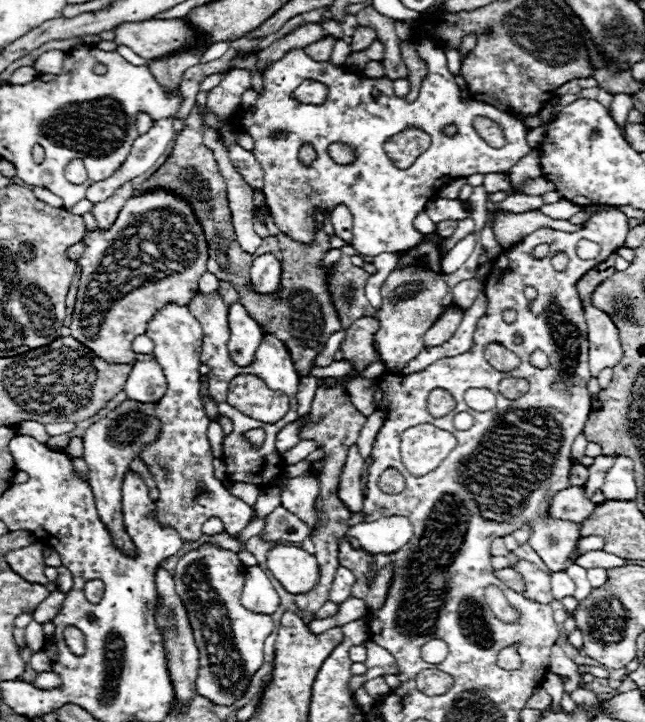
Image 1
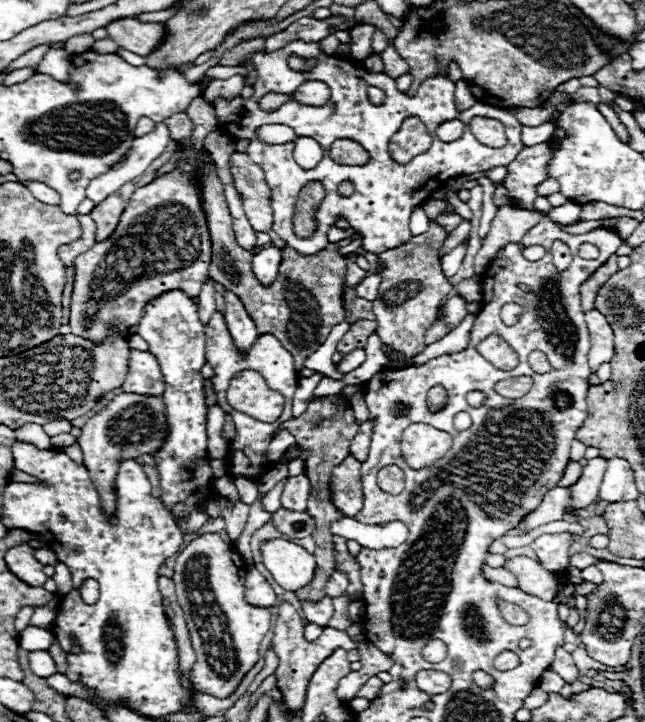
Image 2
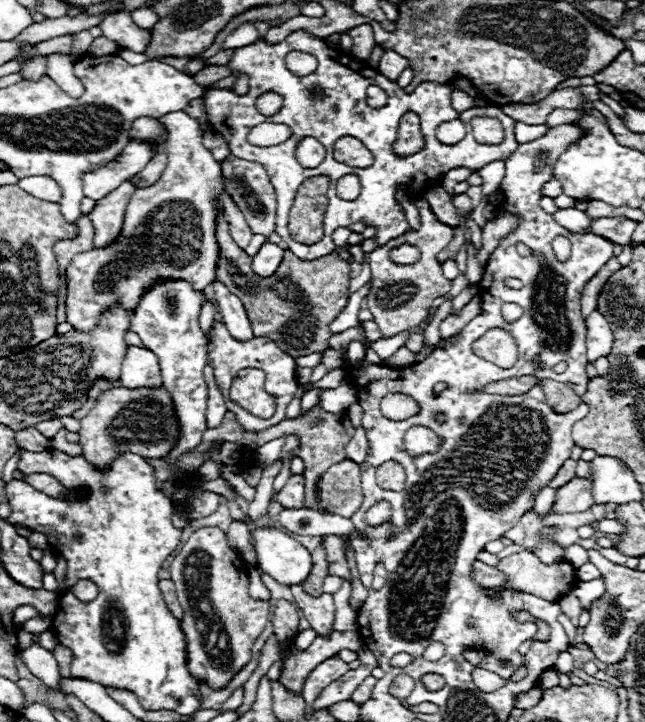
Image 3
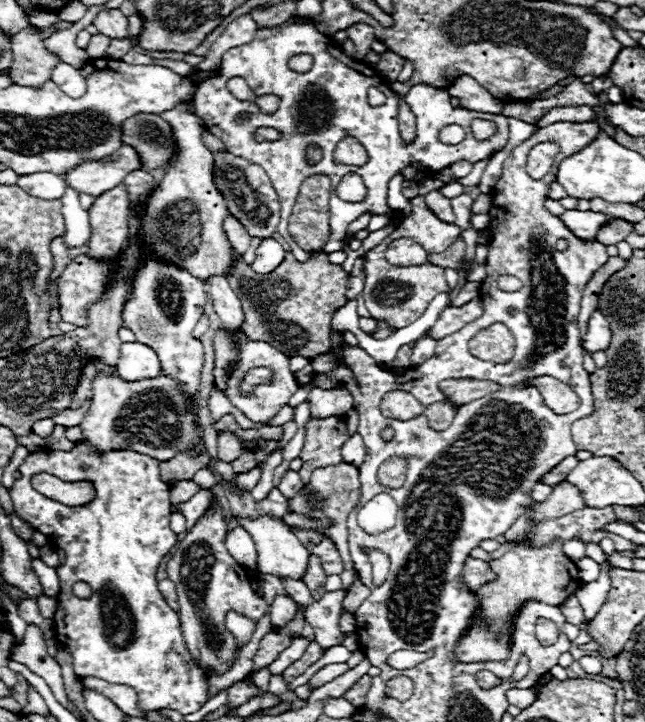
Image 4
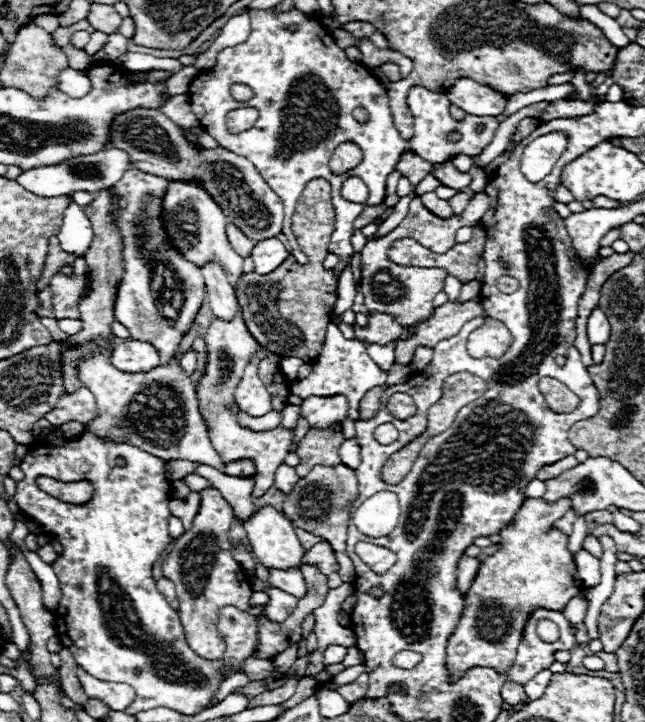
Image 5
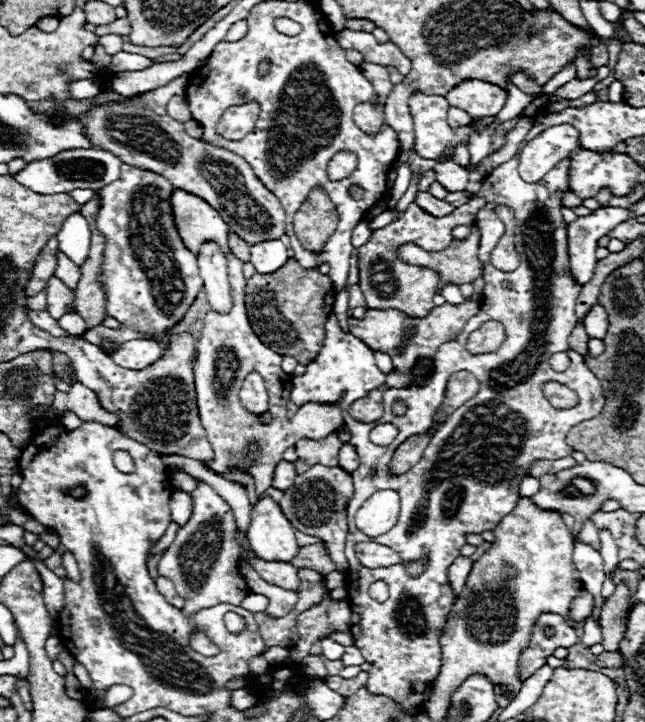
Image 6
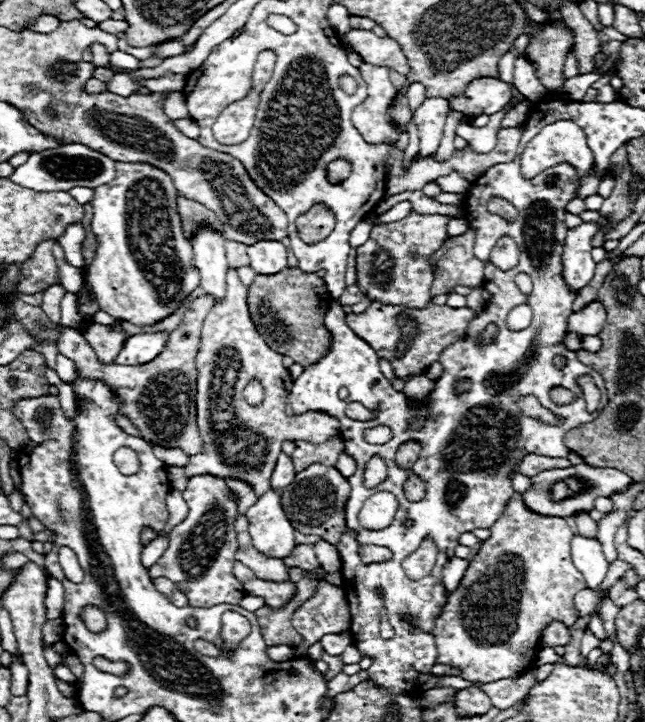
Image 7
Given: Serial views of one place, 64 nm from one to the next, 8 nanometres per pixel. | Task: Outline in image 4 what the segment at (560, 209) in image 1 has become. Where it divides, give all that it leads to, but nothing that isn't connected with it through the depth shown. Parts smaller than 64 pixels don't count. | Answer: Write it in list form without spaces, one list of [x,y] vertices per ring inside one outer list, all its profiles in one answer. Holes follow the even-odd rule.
[[[566,210],[564,214],[558,216],[564,226],[574,234],[580,236],[584,240],[594,240],[596,238],[596,230],[610,220],[610,216],[606,214],[598,214],[598,212],[582,212],[582,210]]]

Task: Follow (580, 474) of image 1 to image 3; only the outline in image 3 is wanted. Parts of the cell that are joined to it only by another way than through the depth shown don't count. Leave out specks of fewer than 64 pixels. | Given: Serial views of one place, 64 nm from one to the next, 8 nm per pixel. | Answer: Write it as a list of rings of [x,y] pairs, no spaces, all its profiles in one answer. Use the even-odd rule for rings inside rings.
[[[568,458],[566,462],[564,462],[564,466],[560,468],[560,472],[556,474],[556,478],[552,480],[552,488],[560,488],[560,486],[564,486],[564,484],[568,484],[572,478],[576,478],[576,460],[572,460],[572,458]]]

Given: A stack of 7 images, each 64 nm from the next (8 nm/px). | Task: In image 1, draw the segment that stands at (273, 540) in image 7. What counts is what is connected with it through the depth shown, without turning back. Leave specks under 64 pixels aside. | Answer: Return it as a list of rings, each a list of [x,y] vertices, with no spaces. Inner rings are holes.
[[[274,546],[268,554],[268,570],[290,594],[306,594],[320,580],[316,558],[296,546]]]

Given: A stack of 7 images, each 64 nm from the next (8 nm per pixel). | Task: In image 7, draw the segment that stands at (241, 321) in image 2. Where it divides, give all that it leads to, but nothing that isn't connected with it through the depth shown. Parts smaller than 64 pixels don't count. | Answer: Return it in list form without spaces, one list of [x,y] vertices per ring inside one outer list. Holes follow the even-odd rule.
[[[200,230],[192,240],[192,246],[194,246],[194,262],[200,272],[202,290],[214,296],[216,302],[224,300],[226,270],[228,270],[224,238],[212,230]]]

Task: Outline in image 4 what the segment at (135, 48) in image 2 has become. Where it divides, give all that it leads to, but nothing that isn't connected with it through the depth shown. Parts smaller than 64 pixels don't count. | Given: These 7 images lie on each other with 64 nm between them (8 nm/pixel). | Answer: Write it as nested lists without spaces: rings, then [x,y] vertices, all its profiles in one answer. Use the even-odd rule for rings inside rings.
[[[104,10],[94,18],[92,24],[108,38],[128,38],[132,46],[138,46],[138,36],[128,34],[128,16],[124,16],[120,10]]]

